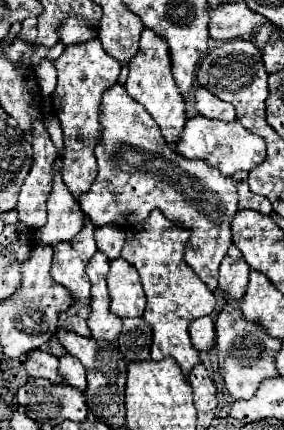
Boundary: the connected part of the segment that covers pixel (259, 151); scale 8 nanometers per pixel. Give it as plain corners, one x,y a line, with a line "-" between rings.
202,115
190,117
184,125
184,131
176,143
176,153
186,159
202,159
208,165
220,169
224,175
232,175
236,171
250,171
254,165
260,165
266,157
266,143
262,137
256,137
248,129
242,129
236,121
230,125
214,119
206,119

